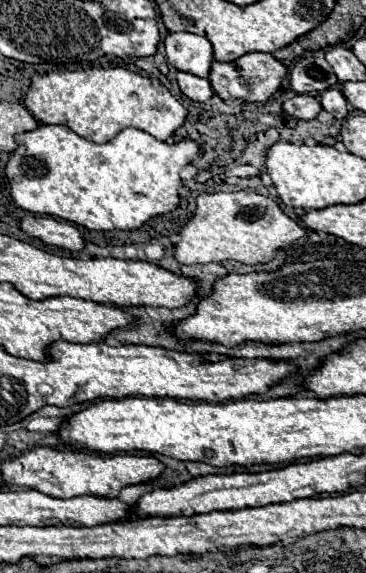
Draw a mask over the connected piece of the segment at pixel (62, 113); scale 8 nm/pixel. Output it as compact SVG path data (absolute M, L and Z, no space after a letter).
M127 68L35 74L23 102L41 124L65 124L75 134L97 144L109 142L129 126L145 130L157 140L169 140L187 116L187 110L157 78L141 76Z

